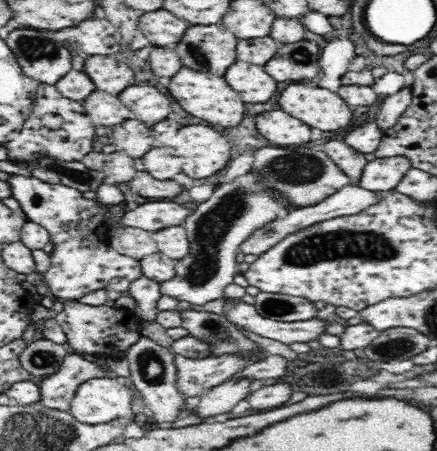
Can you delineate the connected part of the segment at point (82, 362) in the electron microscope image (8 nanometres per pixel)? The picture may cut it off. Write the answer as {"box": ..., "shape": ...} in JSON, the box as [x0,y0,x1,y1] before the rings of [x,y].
{"box":[36,351,115,412],"shape":[[[70,351],[54,374],[41,378],[40,400],[36,403],[66,412],[70,408],[75,391],[82,382],[108,376],[113,378],[115,375],[110,369],[104,371],[94,362],[89,362],[82,355]]]}

